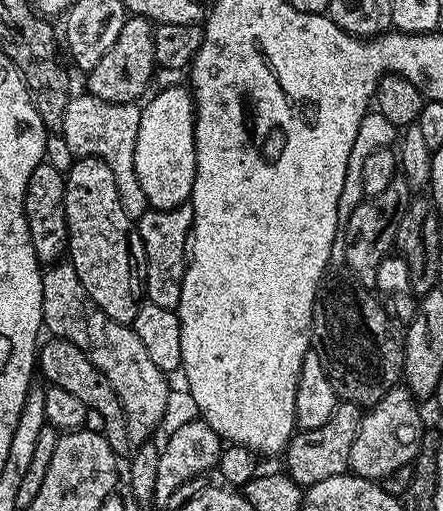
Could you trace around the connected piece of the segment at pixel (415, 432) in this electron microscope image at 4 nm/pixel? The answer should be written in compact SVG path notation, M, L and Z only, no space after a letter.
M396 386L380 398L374 407L361 417L358 433L352 442L349 471L364 479L381 481L383 476L392 474L392 470L400 470L400 466L410 464L422 447L424 429L422 416L418 413L416 402L410 395L409 388Z

